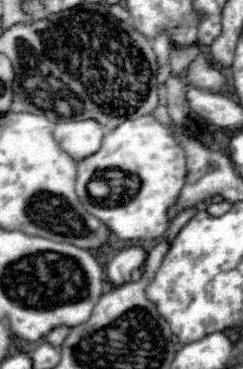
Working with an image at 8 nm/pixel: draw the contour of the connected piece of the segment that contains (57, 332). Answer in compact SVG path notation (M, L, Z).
M59 327L59 329L53 329L49 335L47 335L47 343L51 343L51 345L55 345L55 347L59 347L63 341L65 341L65 337L69 335L69 329L67 327Z

